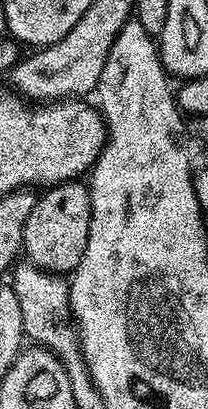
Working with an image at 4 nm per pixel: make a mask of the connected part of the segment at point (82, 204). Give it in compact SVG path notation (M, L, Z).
M85 181L59 182L45 192L37 195L32 212L28 216L28 224L24 224L22 250L29 261L48 270L52 274L69 275L80 264L84 256L84 248L88 248L88 228L90 227L90 187Z

